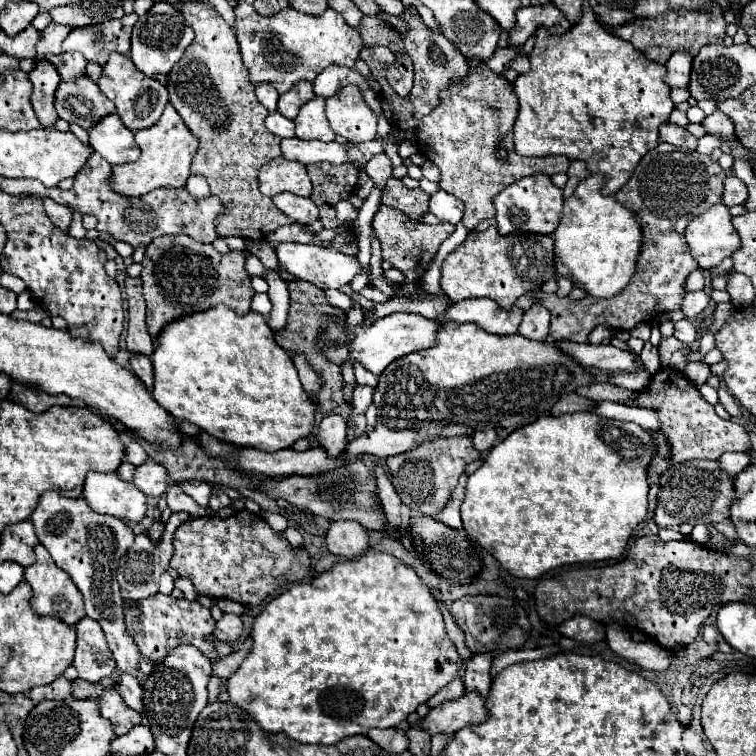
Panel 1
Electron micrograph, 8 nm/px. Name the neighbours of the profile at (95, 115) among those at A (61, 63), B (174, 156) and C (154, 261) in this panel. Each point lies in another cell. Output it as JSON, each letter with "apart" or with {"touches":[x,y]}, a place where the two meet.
{"A":{"touches":[72,78]},"B":"apart","C":"apart"}

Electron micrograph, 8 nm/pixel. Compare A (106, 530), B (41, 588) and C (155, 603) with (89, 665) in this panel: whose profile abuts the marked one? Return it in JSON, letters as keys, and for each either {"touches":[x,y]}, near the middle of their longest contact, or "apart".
{"A":{"touches":[105,638]},"B":{"touches":[79,620]},"C":"apart"}

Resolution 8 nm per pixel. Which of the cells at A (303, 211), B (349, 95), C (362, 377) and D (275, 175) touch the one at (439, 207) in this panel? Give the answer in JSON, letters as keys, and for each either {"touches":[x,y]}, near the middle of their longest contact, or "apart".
{"A":"apart","B":"apart","C":"apart","D":"apart"}

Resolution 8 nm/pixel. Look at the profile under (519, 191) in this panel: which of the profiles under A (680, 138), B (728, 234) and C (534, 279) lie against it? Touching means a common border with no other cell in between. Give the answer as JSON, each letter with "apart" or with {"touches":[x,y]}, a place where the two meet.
{"A":"apart","B":"apart","C":{"touches":[523,232]}}

